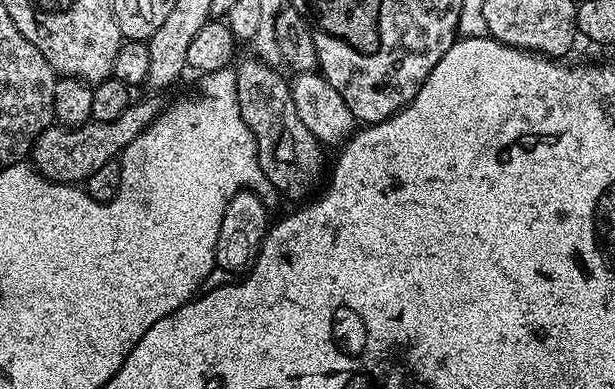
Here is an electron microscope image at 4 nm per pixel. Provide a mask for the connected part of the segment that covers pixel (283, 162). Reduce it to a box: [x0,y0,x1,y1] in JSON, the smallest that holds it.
[234,57,328,200]

